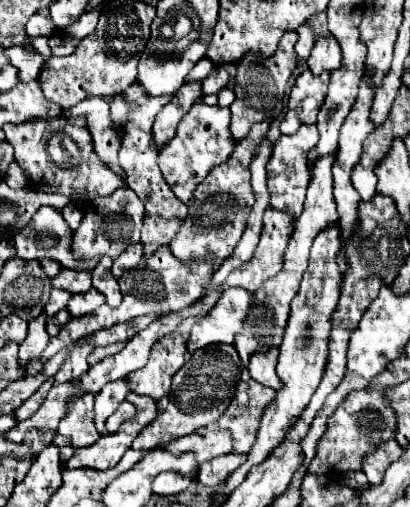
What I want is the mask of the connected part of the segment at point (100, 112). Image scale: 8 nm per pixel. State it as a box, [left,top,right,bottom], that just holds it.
[67,98,125,178]

